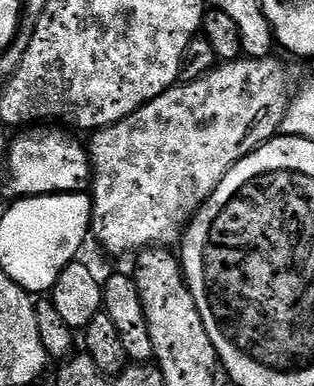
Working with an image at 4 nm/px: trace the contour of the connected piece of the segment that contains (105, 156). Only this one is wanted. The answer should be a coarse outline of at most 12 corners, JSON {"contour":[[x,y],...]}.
{"contour":[[221,62],[87,142],[91,234],[173,248],[278,137],[289,74]]}

